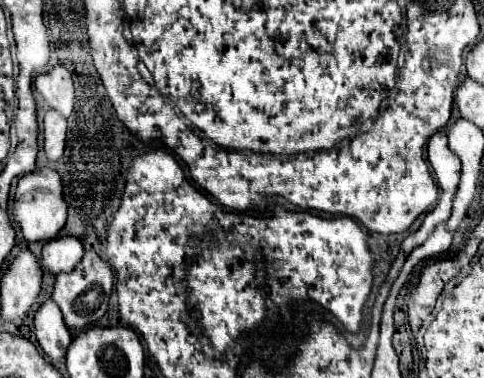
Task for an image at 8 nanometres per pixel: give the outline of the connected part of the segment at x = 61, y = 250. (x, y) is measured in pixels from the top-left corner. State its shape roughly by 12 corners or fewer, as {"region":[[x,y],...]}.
{"region":[[58,236],[42,248],[46,272],[70,272],[84,254],[74,236]]}

